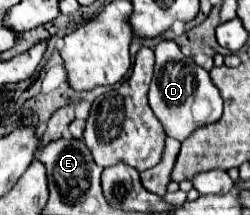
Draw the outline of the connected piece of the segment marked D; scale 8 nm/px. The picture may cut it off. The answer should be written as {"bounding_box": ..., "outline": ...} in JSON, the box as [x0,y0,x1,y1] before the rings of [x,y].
{"bounding_box":[149,39,223,141],"outline":[[[163,39],[155,47],[155,75],[149,89],[149,105],[161,121],[165,135],[183,141],[203,123],[219,121],[223,113],[223,99],[209,71],[199,67],[193,57],[183,55],[181,47],[173,39]]]}

